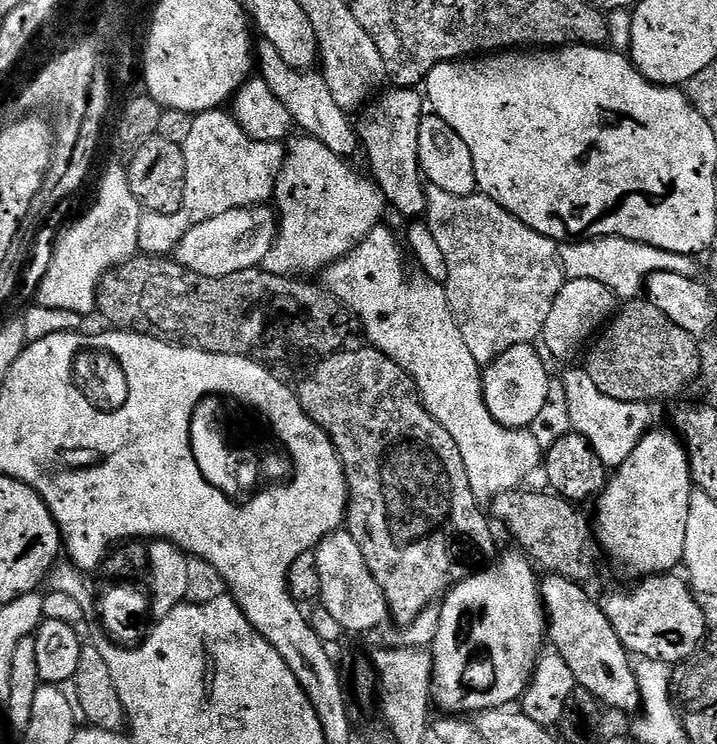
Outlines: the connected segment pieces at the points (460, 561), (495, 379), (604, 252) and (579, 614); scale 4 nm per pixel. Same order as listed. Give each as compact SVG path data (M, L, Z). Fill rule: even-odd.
M364 346L361 352L348 352L349 350L341 350L332 353L331 356L323 357L319 361L320 365L301 382L300 385L295 385L294 391L296 394L296 401L302 406L302 410L308 417L310 417L313 422L315 422L318 427L323 430L326 435L330 438L330 442L336 448L336 452L340 455L340 465L344 468L344 477L348 483L348 511L346 513L346 530L354 538L354 542L358 542L358 550L362 550L362 558L366 558L366 566L370 570L370 574L374 578L374 582L378 582L378 586L382 586L382 594L386 598L388 603L388 610L391 619L395 621L396 624L409 624L414 622L414 618L418 618L418 614L422 614L422 610L426 610L430 605L437 603L451 589L452 585L463 580L465 576L469 575L470 569L473 567L472 559L475 556L488 556L492 551L495 550L496 544L492 541L492 528L488 525L489 517L486 515L484 517L484 512L481 503L474 498L474 490L470 490L470 478L466 478L466 466L462 466L462 454L458 454L458 446L454 443L454 438L450 438L450 434L446 431L431 414L428 413L424 408L423 402L420 400L420 391L416 389L416 384L412 381L412 376L406 374L406 370L402 370L402 366L398 366L398 362L394 362L386 354L377 352L375 348L371 346Z
M519 344L483 369L484 401L490 414L503 428L529 429L541 413L542 406L547 404L548 368L544 365L545 357L540 357L534 349L532 344Z
M605 236L599 240L564 242L559 245L560 261L567 279L590 278L602 282L621 301L635 300L645 287L645 279L656 271L673 271L674 274L699 277L700 268L691 256L658 250L654 246L623 240L620 236Z
M548 574L540 584L540 595L546 613L546 636L554 652L573 671L577 685L595 696L601 705L632 714L641 707L638 682L632 673L630 654L622 646L610 618L599 603L583 592L581 585L564 576Z

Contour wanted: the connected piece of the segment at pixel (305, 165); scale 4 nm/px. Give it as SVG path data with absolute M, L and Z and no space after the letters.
M307 134L299 138L301 140L293 139L287 145L284 167L281 168L280 177L276 180L274 208L278 213L279 228L262 265L268 272L293 278L308 274L304 272L319 273L329 264L341 260L350 250L357 248L383 221L380 219L384 216L384 208L386 212L386 201L375 180L360 180L358 173L348 169L349 161L334 154L334 150L326 150L322 142L313 140Z

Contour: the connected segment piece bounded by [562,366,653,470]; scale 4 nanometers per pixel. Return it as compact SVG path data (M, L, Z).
M583 367L570 369L564 376L562 387L565 390L566 406L569 407L571 431L590 442L594 454L602 458L604 467L609 470L615 470L622 462L626 462L636 443L653 427L651 407L648 404L618 402L614 398L606 398L606 394L594 386L590 374Z

